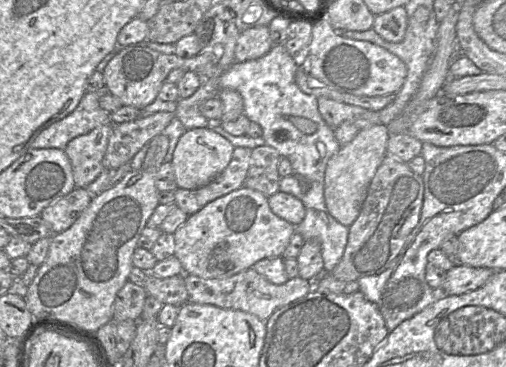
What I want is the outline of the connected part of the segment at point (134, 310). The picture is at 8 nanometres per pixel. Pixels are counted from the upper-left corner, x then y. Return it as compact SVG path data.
M128 280L116 295L113 321L140 320L146 298L147 292L144 287Z

